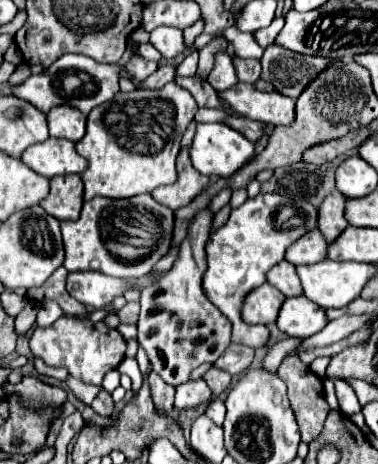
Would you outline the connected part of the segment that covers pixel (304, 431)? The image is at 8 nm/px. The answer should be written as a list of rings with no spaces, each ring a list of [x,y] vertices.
[[[296,355],[282,361],[278,375],[288,385],[288,397],[300,425],[302,441],[310,443],[320,435],[320,427],[324,427],[324,419],[330,411],[324,399],[324,385]]]

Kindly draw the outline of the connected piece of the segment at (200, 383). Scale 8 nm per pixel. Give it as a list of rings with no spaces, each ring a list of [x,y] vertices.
[[[204,379],[186,381],[186,383],[182,383],[182,385],[176,387],[174,407],[176,409],[190,409],[190,407],[206,403],[210,399],[212,399],[212,391],[210,391],[210,387],[206,385]]]

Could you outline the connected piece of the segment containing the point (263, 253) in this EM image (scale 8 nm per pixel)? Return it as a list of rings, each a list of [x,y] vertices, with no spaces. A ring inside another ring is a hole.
[[[260,193],[254,199],[248,199],[244,205],[232,209],[228,221],[210,235],[206,243],[208,269],[202,277],[202,287],[206,297],[232,323],[232,343],[250,345],[254,349],[268,343],[268,329],[264,325],[244,323],[240,317],[240,307],[248,291],[266,281],[268,269],[284,259],[286,249],[314,227],[316,209],[310,203],[304,203],[304,199],[292,201],[282,195]]]

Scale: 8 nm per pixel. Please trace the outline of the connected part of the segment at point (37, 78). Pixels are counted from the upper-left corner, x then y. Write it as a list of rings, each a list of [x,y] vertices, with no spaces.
[[[66,53],[40,75],[30,75],[24,83],[12,87],[12,95],[32,103],[42,113],[48,113],[56,105],[72,105],[88,115],[96,105],[106,103],[118,93],[118,67],[120,65],[100,65],[84,55]]]

